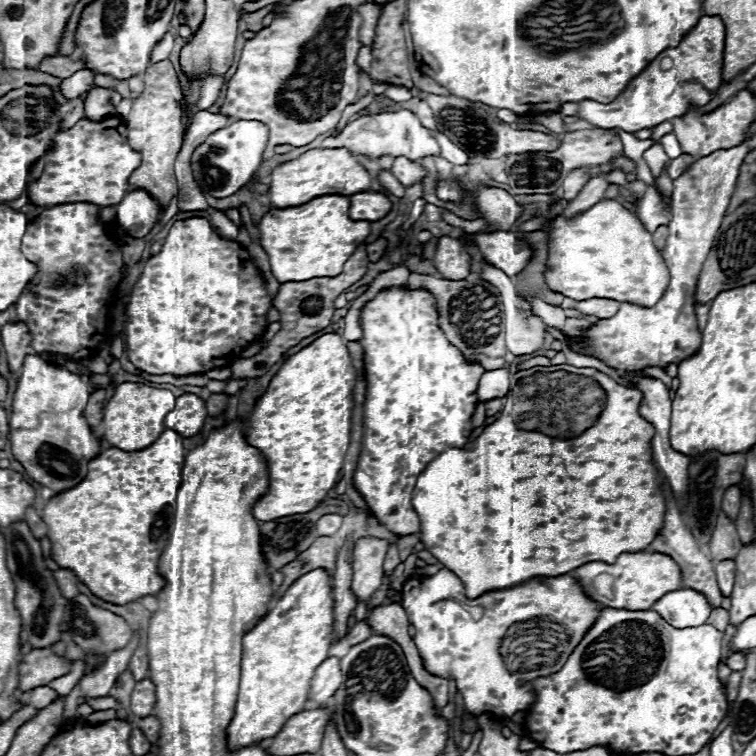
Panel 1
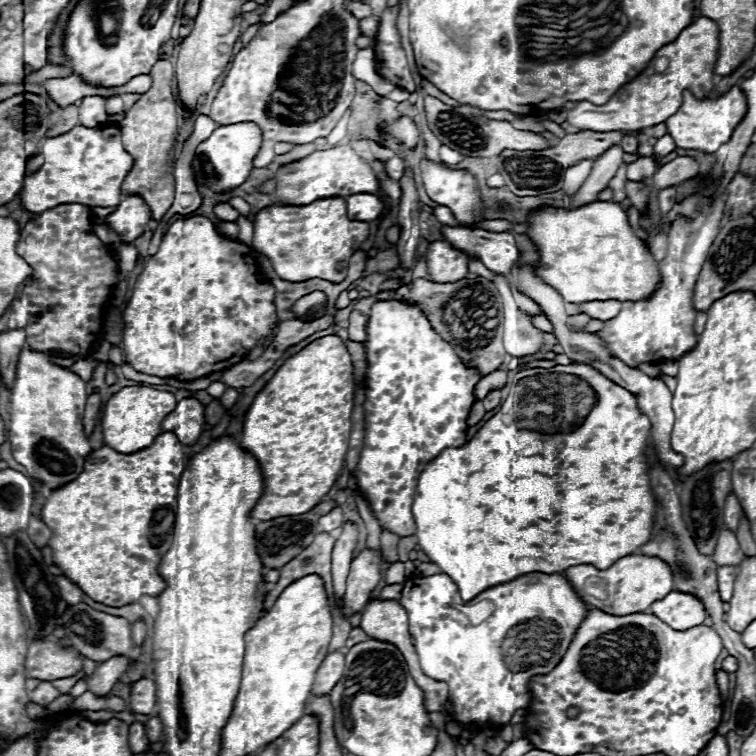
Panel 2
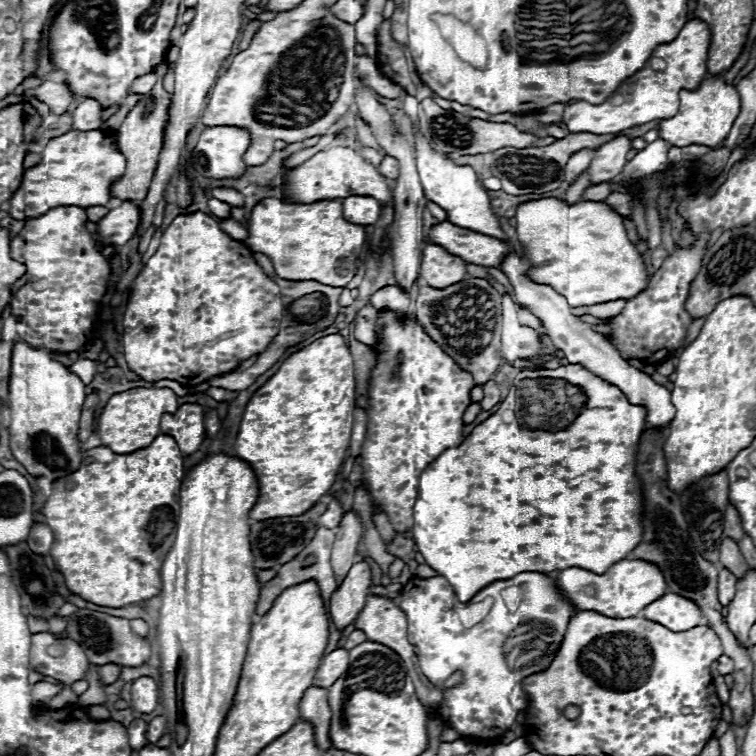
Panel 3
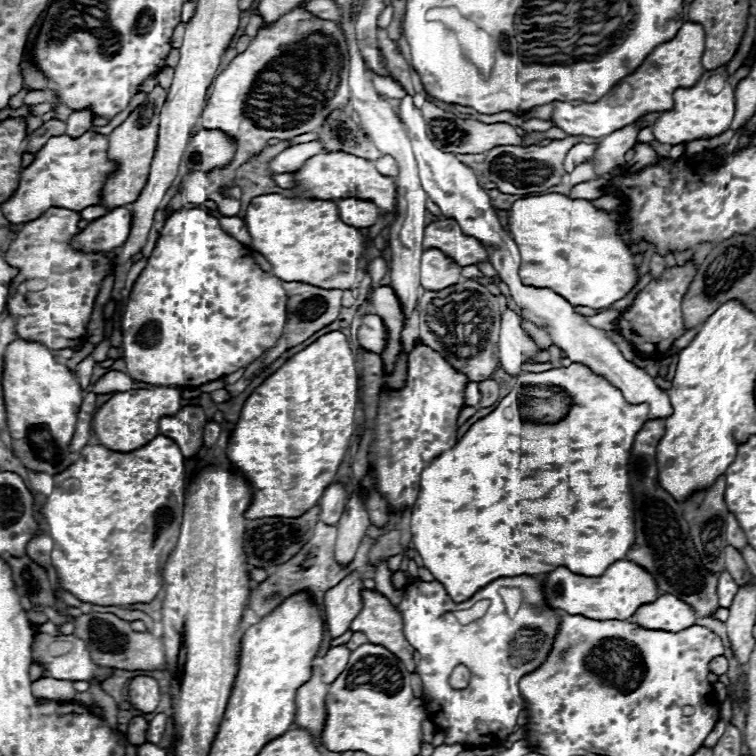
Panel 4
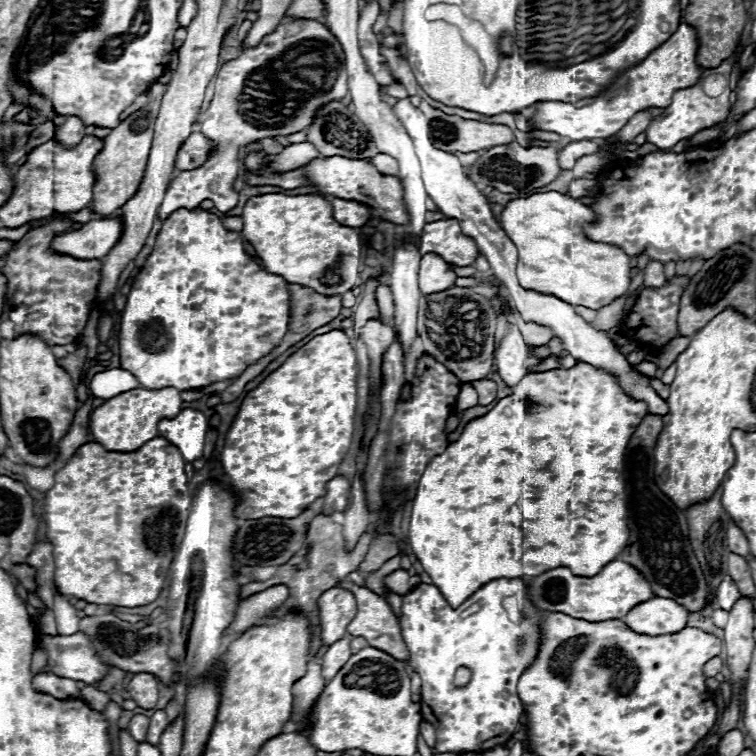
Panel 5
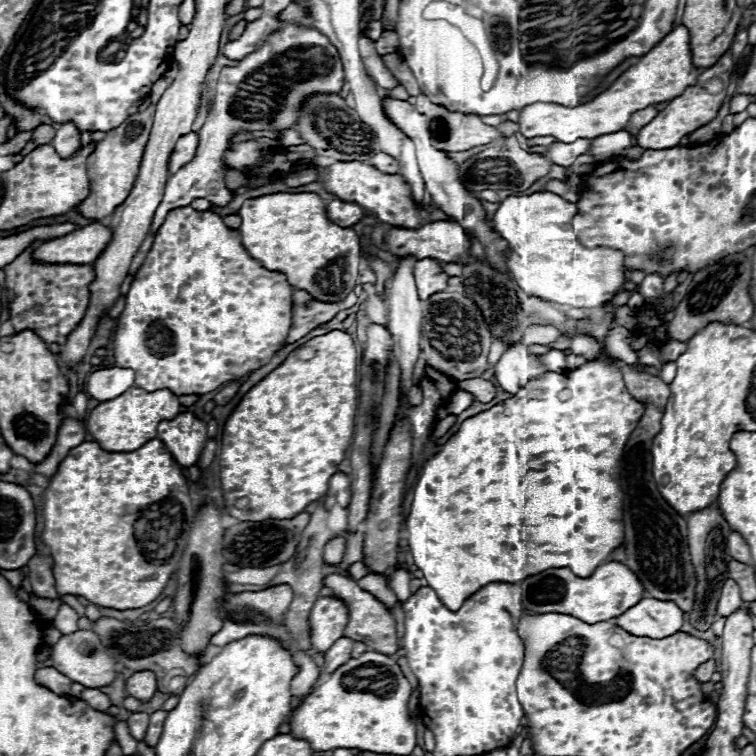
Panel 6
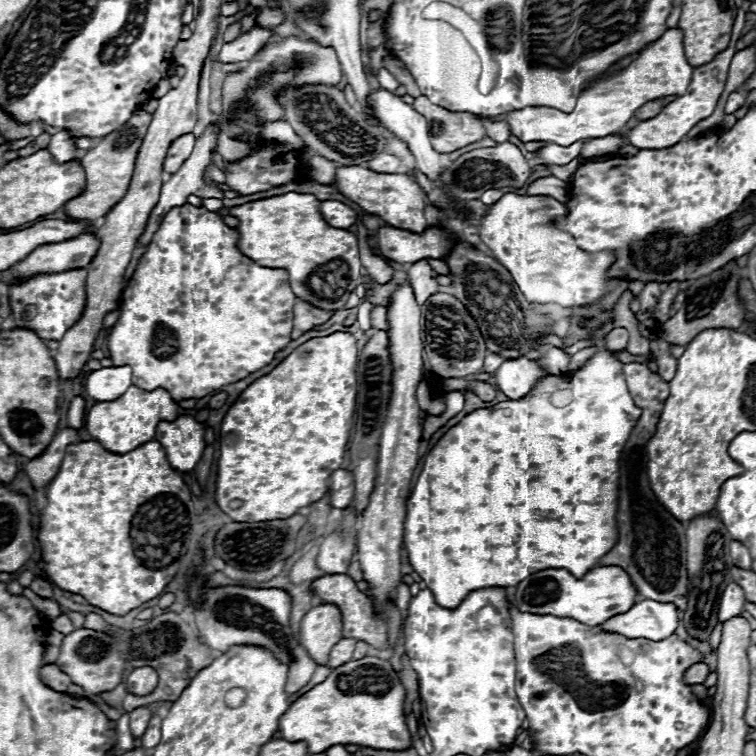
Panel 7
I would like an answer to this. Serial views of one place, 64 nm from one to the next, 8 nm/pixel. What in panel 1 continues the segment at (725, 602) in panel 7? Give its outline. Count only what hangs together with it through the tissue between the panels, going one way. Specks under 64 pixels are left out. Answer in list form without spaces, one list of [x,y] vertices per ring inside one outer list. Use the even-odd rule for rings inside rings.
[[[722,560],[722,562],[716,564],[716,578],[718,578],[720,592],[724,596],[730,596],[732,594],[732,588],[734,588],[734,572],[736,572],[734,560]]]

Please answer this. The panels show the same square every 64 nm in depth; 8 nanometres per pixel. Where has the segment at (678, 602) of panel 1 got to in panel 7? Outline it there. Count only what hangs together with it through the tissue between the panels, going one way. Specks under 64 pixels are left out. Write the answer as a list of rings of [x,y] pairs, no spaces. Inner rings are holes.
[[[642,600],[628,612],[612,616],[602,624],[606,632],[620,632],[628,638],[664,640],[674,634],[680,624],[680,612],[674,604]]]

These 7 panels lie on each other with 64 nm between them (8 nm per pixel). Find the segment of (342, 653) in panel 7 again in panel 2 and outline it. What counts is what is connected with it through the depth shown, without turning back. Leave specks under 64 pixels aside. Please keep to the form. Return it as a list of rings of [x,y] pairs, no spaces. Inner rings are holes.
[[[330,652],[322,660],[320,668],[316,670],[316,678],[314,678],[314,684],[312,684],[312,694],[316,694],[316,696],[330,694],[330,690],[342,678],[342,672],[344,672],[344,656],[338,654],[338,652]]]

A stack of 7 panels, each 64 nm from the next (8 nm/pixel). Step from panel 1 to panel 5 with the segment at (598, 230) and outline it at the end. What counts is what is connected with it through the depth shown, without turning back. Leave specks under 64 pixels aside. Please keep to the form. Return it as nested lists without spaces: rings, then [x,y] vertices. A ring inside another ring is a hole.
[[[542,192],[510,200],[500,216],[500,226],[518,248],[516,274],[522,288],[548,292],[572,306],[604,308],[624,296],[630,286],[630,256],[606,242],[590,240],[582,224],[592,224],[596,214],[590,206],[560,192]]]

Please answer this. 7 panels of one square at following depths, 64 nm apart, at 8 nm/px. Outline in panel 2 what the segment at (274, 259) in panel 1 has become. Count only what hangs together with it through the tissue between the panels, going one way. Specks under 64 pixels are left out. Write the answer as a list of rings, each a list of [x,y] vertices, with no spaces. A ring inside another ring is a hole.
[[[340,196],[320,198],[306,206],[268,206],[254,218],[252,248],[262,252],[278,278],[304,282],[322,278],[342,282],[346,262],[368,238],[368,222],[356,222],[346,216],[346,200]]]

